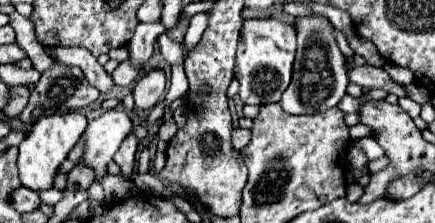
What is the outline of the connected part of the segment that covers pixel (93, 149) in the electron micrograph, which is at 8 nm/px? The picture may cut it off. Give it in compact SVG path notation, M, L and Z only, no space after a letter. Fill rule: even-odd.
M110 109L104 111L98 119L92 119L82 133L86 139L84 153L80 157L82 165L88 165L96 177L88 187L88 199L90 201L104 201L104 189L102 189L102 177L108 173L108 163L112 161L114 153L118 151L124 137L130 133L132 121L122 109Z

